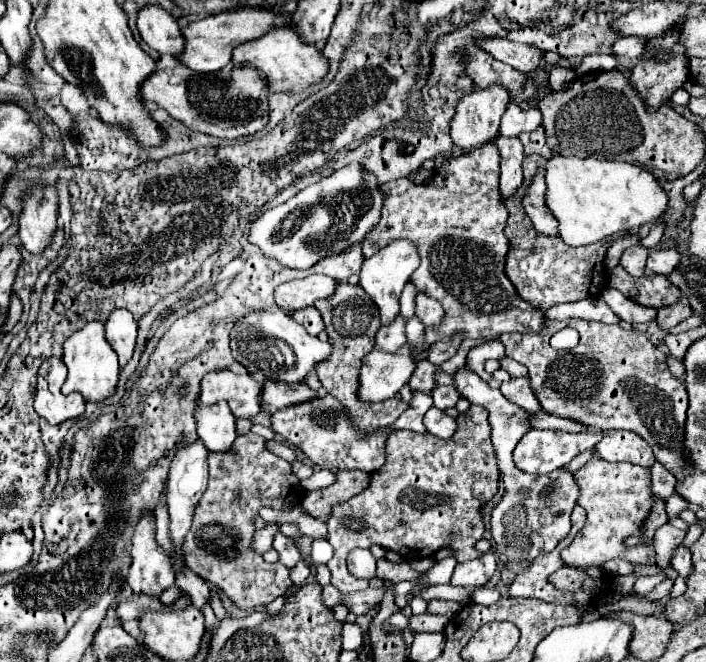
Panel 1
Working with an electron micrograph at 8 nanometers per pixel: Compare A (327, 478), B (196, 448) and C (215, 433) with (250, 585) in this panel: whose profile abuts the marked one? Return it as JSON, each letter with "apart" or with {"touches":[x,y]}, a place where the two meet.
{"A":{"touches":[300,486]},"B":{"touches":[196,504]},"C":{"touches":[225,451]}}

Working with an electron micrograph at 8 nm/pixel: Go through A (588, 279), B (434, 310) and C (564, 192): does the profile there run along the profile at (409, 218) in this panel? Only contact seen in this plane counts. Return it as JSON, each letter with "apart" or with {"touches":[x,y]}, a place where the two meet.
{"A":{"touches":[505,258]},"B":{"touches":[440,304]},"C":"apart"}

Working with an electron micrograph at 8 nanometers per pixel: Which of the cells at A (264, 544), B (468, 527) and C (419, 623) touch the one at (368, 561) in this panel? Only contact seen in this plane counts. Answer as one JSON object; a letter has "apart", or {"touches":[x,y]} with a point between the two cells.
{"A":"apart","B":{"touches":[347,566]},"C":"apart"}

